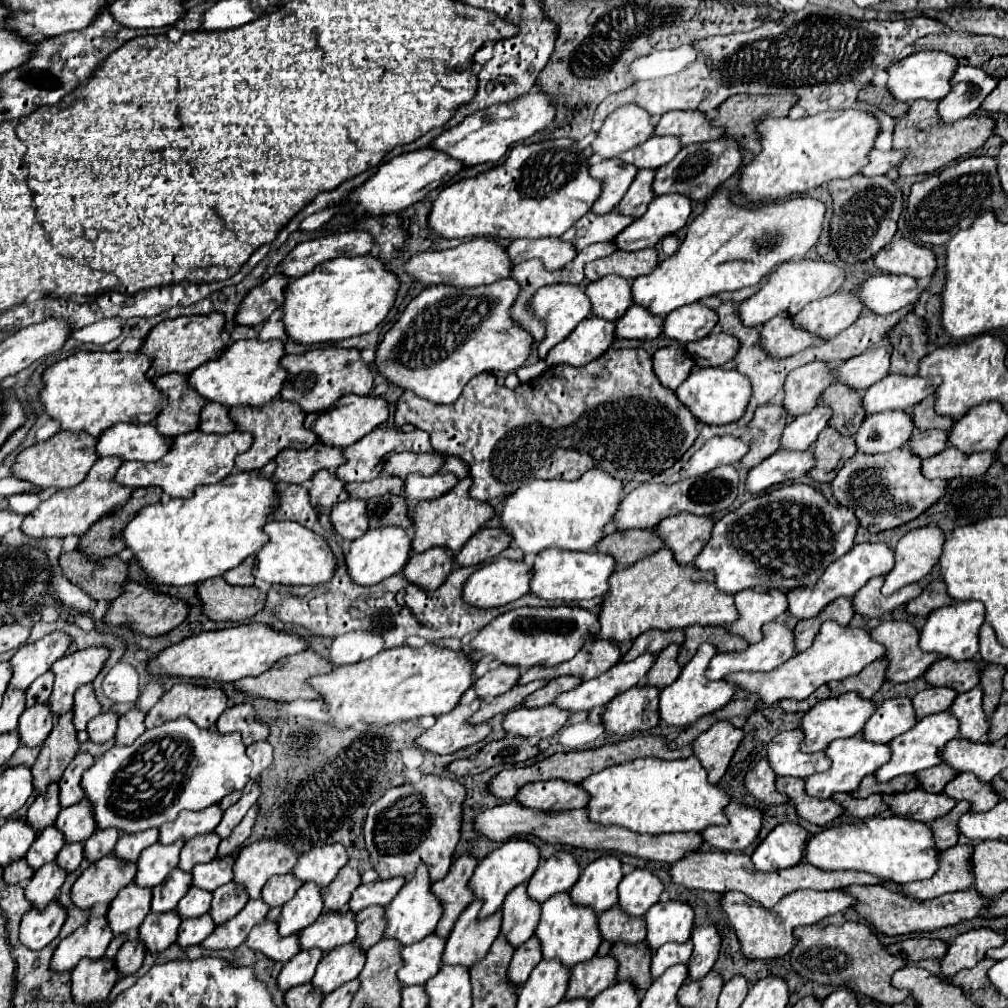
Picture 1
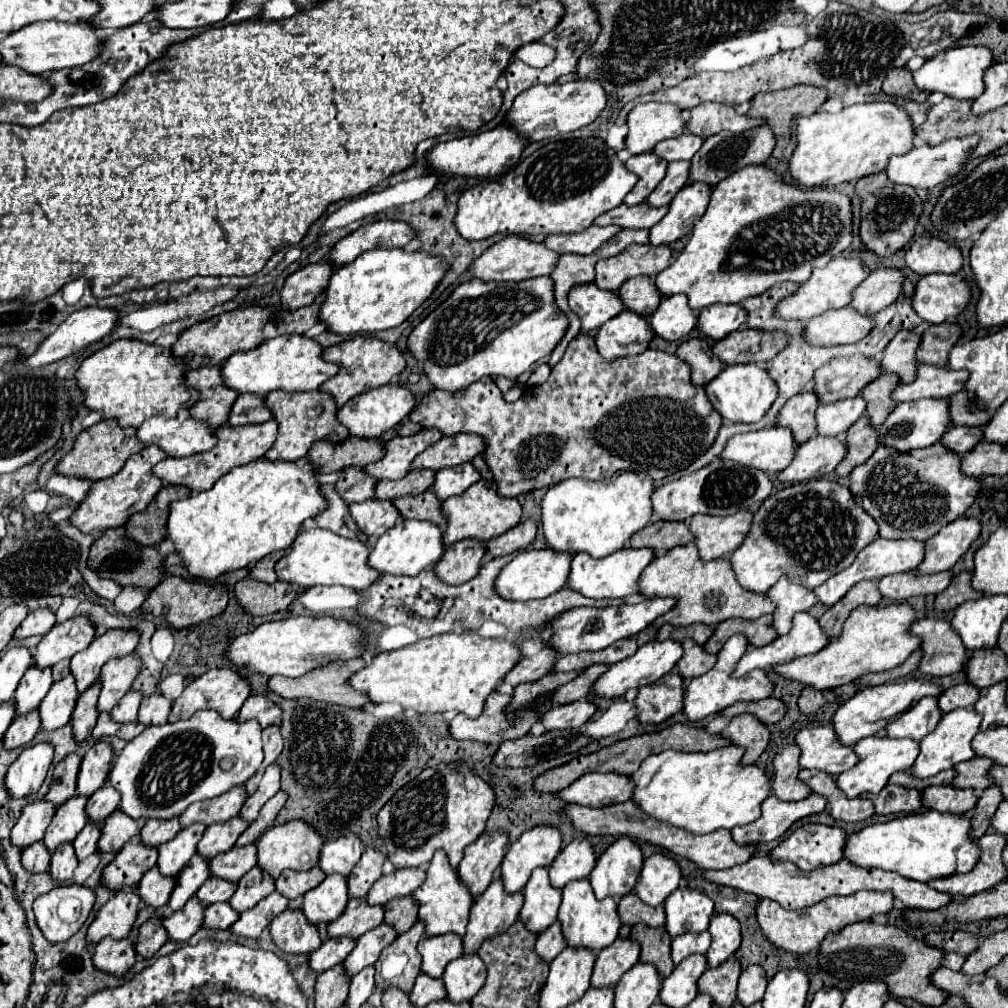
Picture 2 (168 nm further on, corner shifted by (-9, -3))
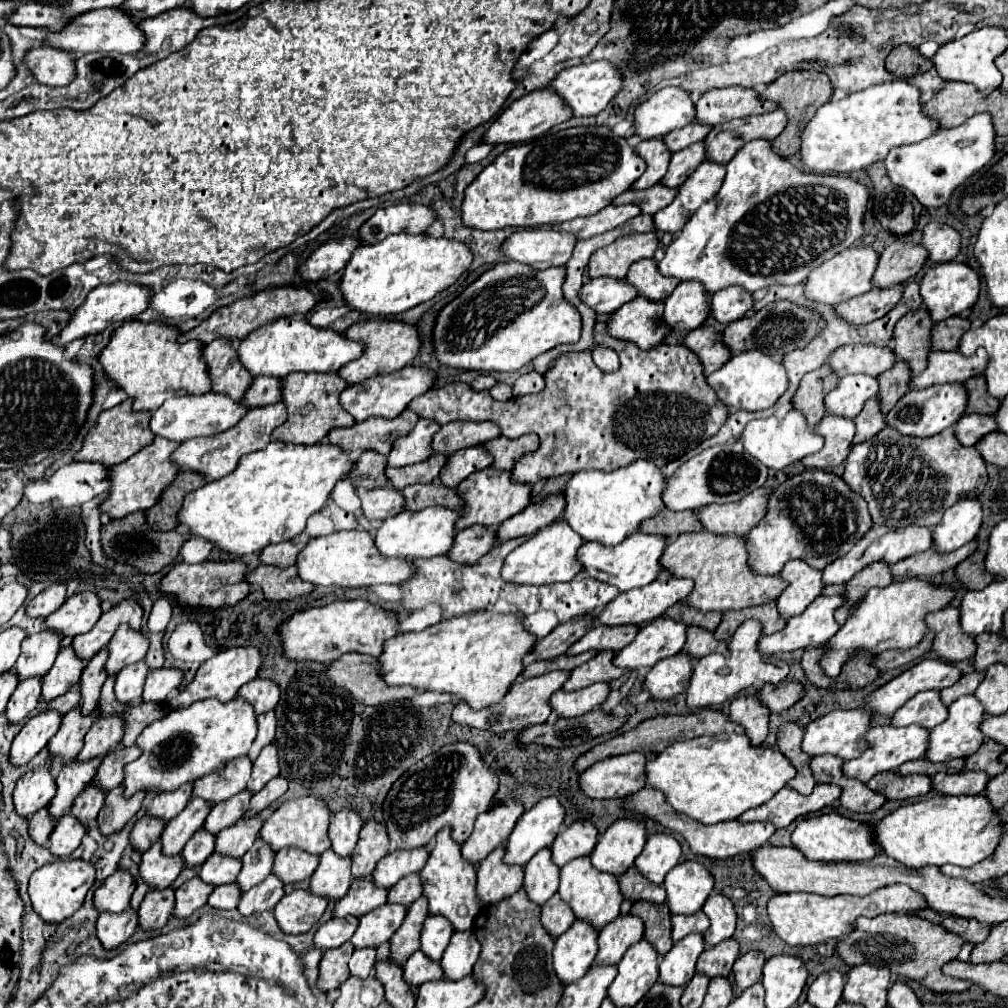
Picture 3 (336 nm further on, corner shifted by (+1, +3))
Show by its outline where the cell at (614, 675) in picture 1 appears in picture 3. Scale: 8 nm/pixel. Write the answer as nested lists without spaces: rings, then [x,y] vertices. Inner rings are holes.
[[[660,616],[640,628],[638,636],[616,654],[614,664],[630,670],[652,668],[658,660],[674,656],[684,648],[686,628],[684,622]]]

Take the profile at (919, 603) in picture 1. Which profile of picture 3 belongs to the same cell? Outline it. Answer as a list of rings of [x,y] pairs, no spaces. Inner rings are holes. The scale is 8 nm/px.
[[[974,552],[970,558],[956,566],[956,578],[962,580],[968,590],[982,590],[994,580],[994,574],[986,574],[984,560],[986,552]]]

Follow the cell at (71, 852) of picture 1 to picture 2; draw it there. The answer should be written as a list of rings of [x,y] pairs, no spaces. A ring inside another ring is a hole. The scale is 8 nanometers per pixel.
[[[88,822],[84,826],[84,830],[78,834],[78,838],[74,840],[74,850],[76,850],[78,860],[84,860],[84,858],[88,858],[90,854],[94,854],[98,850],[96,848],[98,838],[100,838],[100,826],[94,824],[94,822]]]

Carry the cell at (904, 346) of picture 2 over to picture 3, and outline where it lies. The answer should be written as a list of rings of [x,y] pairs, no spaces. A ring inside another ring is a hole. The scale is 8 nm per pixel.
[[[926,308],[910,310],[894,328],[894,354],[898,360],[910,364],[912,374],[920,374],[926,368],[926,358],[932,350],[932,318]]]

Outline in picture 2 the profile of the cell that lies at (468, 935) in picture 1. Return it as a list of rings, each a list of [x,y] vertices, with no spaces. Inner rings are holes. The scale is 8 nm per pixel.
[[[492,880],[488,890],[474,900],[470,908],[470,922],[462,938],[464,954],[476,954],[484,940],[506,932],[518,918],[522,908],[522,892],[506,894],[502,880]]]

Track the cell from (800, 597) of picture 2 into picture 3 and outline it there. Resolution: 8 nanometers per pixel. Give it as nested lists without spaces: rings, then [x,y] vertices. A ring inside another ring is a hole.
[[[790,560],[780,576],[788,582],[788,588],[776,600],[778,612],[784,618],[802,614],[802,610],[822,594],[822,570],[814,570],[802,560]]]

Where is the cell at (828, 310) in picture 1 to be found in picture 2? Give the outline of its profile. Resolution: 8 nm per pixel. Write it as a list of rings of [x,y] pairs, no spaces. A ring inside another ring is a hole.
[[[880,268],[874,270],[854,292],[852,292],[852,308],[862,316],[872,316],[886,306],[890,306],[902,286],[904,274],[896,268]]]

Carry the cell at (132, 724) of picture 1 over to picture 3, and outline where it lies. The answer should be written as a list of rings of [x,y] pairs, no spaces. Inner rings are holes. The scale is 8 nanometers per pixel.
[[[158,668],[150,670],[146,684],[144,684],[144,702],[164,702],[168,692],[180,686],[184,672],[178,668]]]

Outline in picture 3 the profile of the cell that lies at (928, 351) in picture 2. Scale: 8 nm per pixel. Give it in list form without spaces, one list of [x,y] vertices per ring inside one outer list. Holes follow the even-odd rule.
[[[954,316],[954,318],[948,318],[948,320],[934,324],[932,348],[934,350],[958,350],[960,338],[968,328],[970,328],[970,320],[960,318],[960,316]]]

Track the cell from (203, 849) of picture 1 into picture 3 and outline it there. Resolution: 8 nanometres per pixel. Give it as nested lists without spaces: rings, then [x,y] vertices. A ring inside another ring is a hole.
[[[242,790],[234,798],[228,798],[226,802],[214,804],[212,812],[208,814],[208,818],[204,822],[204,828],[212,834],[218,834],[220,830],[232,826],[238,818],[242,818],[246,814],[250,798],[252,798],[252,794],[248,790]]]

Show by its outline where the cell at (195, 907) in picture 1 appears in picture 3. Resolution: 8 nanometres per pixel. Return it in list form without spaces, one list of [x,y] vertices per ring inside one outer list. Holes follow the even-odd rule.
[[[212,854],[202,866],[198,876],[204,882],[210,882],[214,886],[236,882],[236,876],[240,874],[242,860],[240,858],[222,858],[222,854]]]

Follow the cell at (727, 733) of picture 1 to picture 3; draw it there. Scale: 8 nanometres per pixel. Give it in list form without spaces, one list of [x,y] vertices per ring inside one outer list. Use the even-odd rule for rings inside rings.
[[[740,694],[730,704],[730,720],[738,722],[746,728],[746,736],[754,742],[754,746],[762,744],[768,736],[768,718],[770,710],[760,702],[758,696]]]

